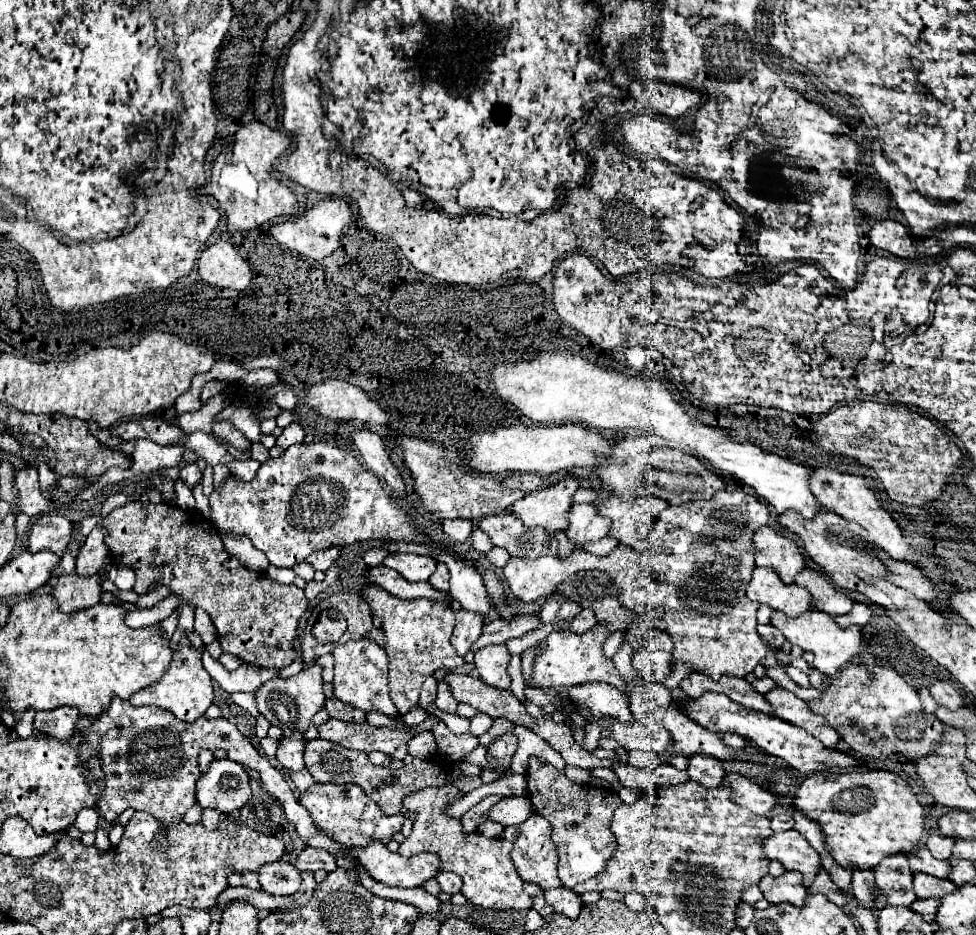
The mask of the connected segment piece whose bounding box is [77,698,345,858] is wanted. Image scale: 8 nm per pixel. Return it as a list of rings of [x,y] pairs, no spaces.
[[[111,698],[109,706],[105,706],[99,716],[93,719],[81,718],[77,722],[77,730],[85,734],[85,746],[83,746],[85,758],[89,758],[91,754],[99,754],[103,758],[103,774],[107,782],[105,782],[105,794],[101,794],[101,802],[97,802],[97,810],[107,822],[115,822],[115,818],[119,818],[119,814],[125,812],[127,808],[147,812],[163,824],[181,822],[183,814],[197,802],[195,782],[201,774],[197,762],[199,752],[203,748],[207,750],[221,748],[227,752],[231,760],[259,772],[267,792],[281,802],[287,820],[295,826],[299,838],[307,846],[325,848],[333,858],[345,854],[345,846],[341,842],[337,842],[331,834],[325,834],[321,828],[315,826],[309,812],[299,804],[299,800],[295,800],[281,772],[275,770],[269,764],[269,760],[261,756],[253,748],[253,744],[237,730],[237,726],[225,718],[209,720],[201,716],[193,724],[187,724],[163,708],[157,706],[137,708],[131,706],[127,700]]]

